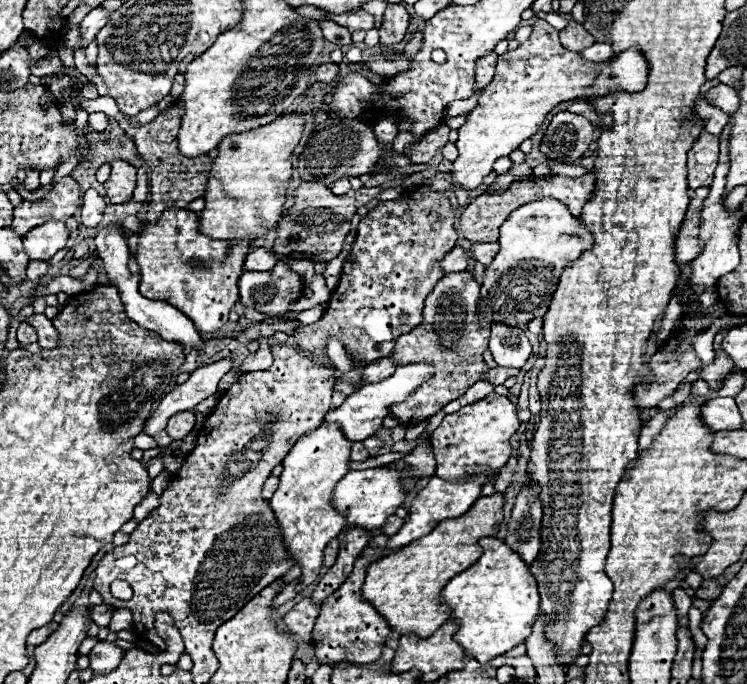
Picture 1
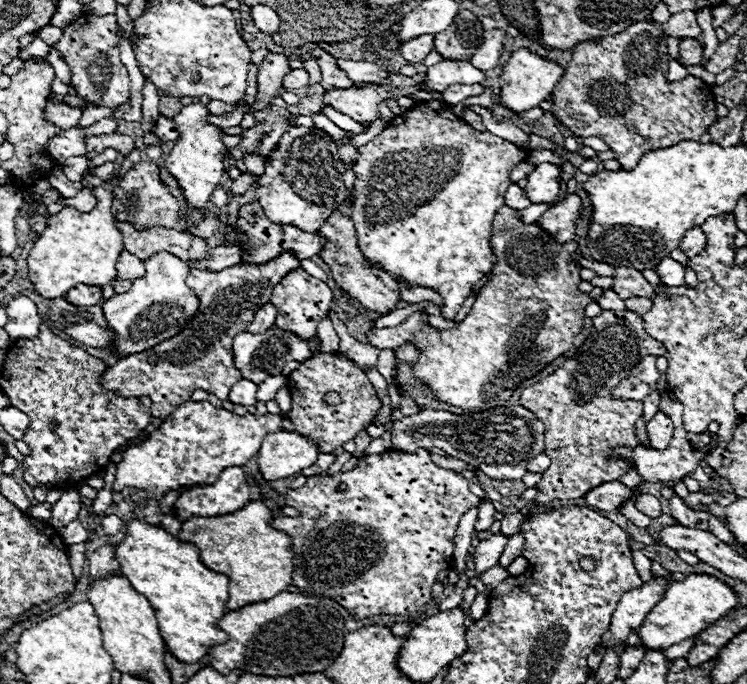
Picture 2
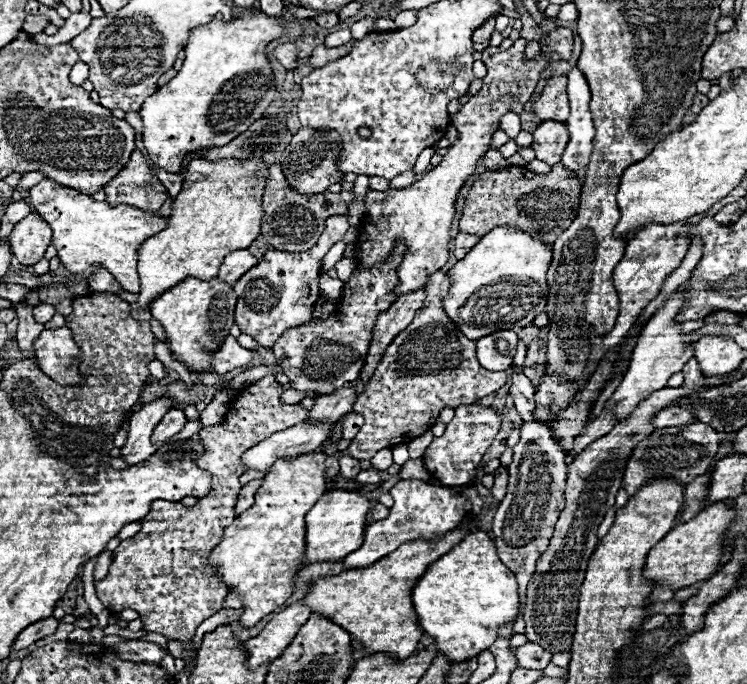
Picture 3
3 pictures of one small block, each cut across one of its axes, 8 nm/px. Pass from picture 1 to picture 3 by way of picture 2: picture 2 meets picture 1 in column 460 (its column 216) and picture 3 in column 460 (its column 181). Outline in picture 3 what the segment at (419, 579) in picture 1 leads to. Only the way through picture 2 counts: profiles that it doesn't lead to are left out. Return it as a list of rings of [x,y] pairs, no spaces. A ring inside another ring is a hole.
[[[470,522],[464,528],[454,528],[438,540],[414,540],[402,544],[390,556],[378,560],[370,568],[344,570],[332,578],[318,578],[308,594],[300,600],[312,612],[330,618],[340,624],[354,640],[372,652],[384,652],[398,660],[414,654],[416,644],[422,638],[422,630],[416,624],[416,612],[410,602],[410,592],[416,580],[426,572],[428,564],[436,562],[440,556],[448,554],[454,544],[458,544],[476,524]]]

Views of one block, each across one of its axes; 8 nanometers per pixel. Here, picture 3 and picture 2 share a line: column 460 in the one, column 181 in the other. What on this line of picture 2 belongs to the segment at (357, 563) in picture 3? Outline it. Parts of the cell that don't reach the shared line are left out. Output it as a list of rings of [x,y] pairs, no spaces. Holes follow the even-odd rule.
[[[240,466],[224,468],[216,484],[194,486],[182,492],[176,502],[176,516],[184,522],[190,516],[232,514],[250,502],[250,486]]]

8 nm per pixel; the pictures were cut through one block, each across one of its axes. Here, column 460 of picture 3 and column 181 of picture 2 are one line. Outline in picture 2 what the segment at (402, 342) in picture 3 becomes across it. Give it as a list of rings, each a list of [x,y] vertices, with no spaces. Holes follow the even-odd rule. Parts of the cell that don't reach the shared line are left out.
[[[282,252],[282,256],[276,256],[264,264],[236,264],[232,268],[220,270],[220,272],[208,272],[208,270],[198,270],[192,268],[188,274],[186,284],[196,292],[200,298],[200,312],[194,316],[194,320],[188,322],[188,328],[184,328],[178,336],[164,340],[162,344],[138,352],[134,356],[122,358],[118,364],[114,364],[104,376],[102,376],[102,386],[106,390],[118,390],[122,396],[150,396],[152,398],[152,416],[166,418],[170,416],[178,406],[190,400],[190,394],[194,390],[204,390],[220,400],[228,400],[230,388],[242,380],[242,372],[236,370],[234,366],[234,356],[232,356],[232,340],[236,334],[244,332],[246,326],[252,322],[254,314],[270,302],[272,288],[292,270],[298,268],[300,260],[296,260],[296,254],[292,252]]]

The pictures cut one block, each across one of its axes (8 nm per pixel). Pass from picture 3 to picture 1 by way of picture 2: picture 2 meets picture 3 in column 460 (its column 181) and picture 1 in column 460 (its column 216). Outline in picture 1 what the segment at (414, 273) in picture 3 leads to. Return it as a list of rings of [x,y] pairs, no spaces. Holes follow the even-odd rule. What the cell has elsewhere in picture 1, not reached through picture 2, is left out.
[[[536,20],[532,34],[516,50],[498,56],[498,66],[494,80],[484,88],[478,98],[478,106],[470,112],[458,134],[460,156],[454,162],[452,178],[464,190],[474,190],[492,172],[498,158],[508,156],[528,138],[532,138],[542,126],[546,114],[562,102],[576,98],[596,98],[610,92],[640,92],[646,88],[648,62],[638,48],[628,48],[612,60],[590,64],[580,58],[578,52],[562,48],[558,40],[558,30],[548,22]]]

